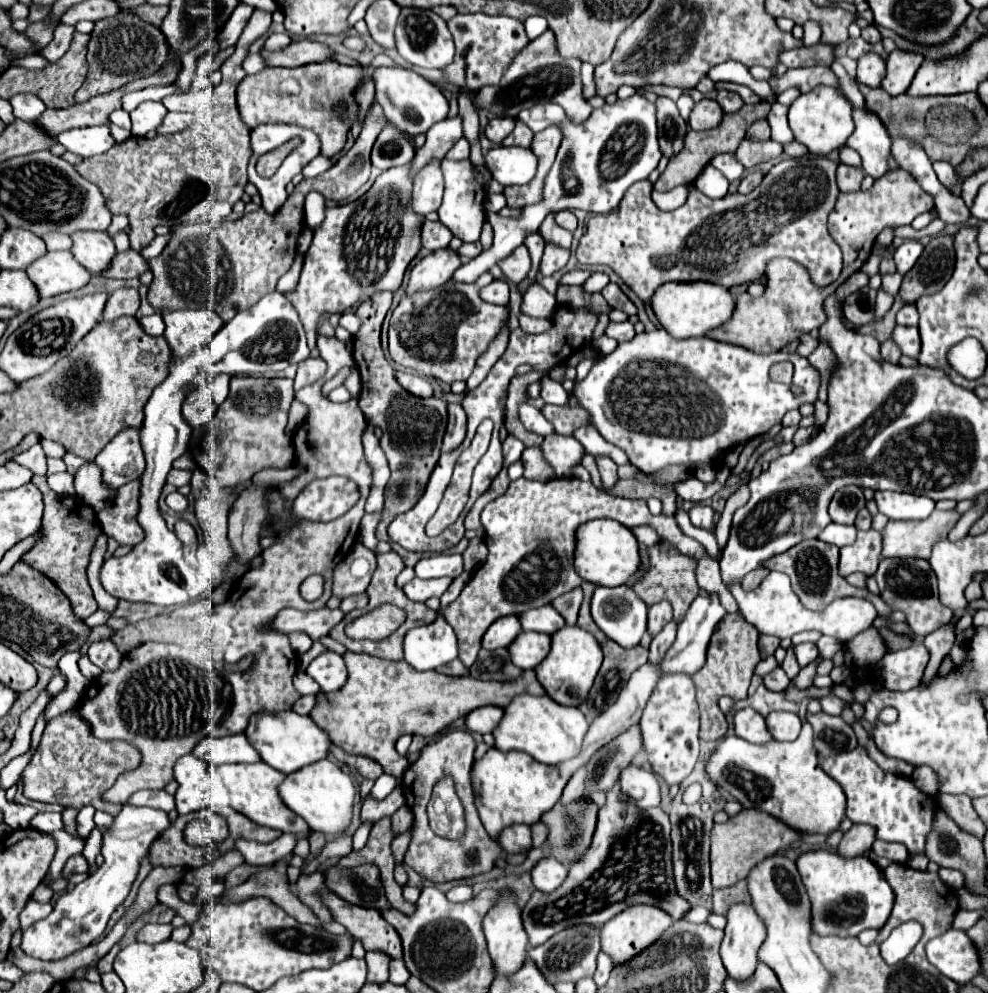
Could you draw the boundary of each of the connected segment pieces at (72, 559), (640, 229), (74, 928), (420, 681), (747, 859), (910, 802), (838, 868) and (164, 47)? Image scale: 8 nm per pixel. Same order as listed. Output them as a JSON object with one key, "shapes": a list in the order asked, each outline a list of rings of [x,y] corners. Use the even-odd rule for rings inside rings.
{"shapes":[[[[32,476],[32,484],[42,490],[44,496],[44,522],[42,522],[42,540],[36,542],[28,552],[22,554],[22,562],[34,566],[42,574],[46,574],[72,602],[74,616],[78,620],[88,618],[98,610],[96,600],[92,596],[92,588],[86,578],[86,568],[90,564],[92,554],[92,540],[98,540],[102,534],[100,522],[96,518],[96,512],[78,496],[60,496],[52,492],[46,484],[46,476]],[[52,540],[58,540],[52,544]]],[[[806,154],[802,158],[782,160],[772,166],[762,184],[750,194],[726,194],[720,200],[706,198],[694,184],[688,186],[688,200],[672,210],[660,210],[650,198],[650,182],[642,180],[628,188],[620,206],[608,214],[596,214],[588,220],[586,234],[580,238],[576,258],[580,264],[606,264],[610,266],[642,300],[648,302],[658,286],[670,280],[704,280],[726,288],[748,286],[766,278],[766,262],[772,258],[790,258],[804,264],[816,286],[832,284],[842,270],[842,252],[830,238],[826,220],[838,198],[836,162],[820,156]]],[[[122,806],[122,812],[114,818],[112,828],[104,834],[102,840],[102,856],[104,864],[98,872],[84,882],[76,884],[68,892],[64,892],[56,904],[52,914],[34,922],[34,926],[22,930],[20,948],[38,960],[62,960],[76,950],[86,948],[96,938],[102,936],[106,924],[114,910],[126,900],[132,882],[136,880],[142,858],[148,854],[152,842],[168,828],[168,814],[154,808],[138,808],[138,806]]],[[[346,652],[344,662],[348,666],[346,686],[336,690],[336,692],[328,692],[328,694],[320,692],[318,702],[316,702],[310,716],[322,730],[326,730],[326,734],[330,734],[330,740],[336,746],[340,746],[344,752],[372,758],[374,762],[378,762],[384,768],[386,774],[392,774],[396,778],[400,778],[404,774],[404,770],[408,768],[406,758],[402,758],[394,748],[394,742],[398,740],[398,736],[402,736],[402,734],[434,736],[440,730],[444,730],[448,724],[452,724],[456,718],[466,716],[468,712],[472,712],[480,706],[500,706],[500,708],[504,708],[512,702],[512,698],[516,694],[524,694],[524,692],[534,694],[534,696],[544,694],[544,688],[536,680],[534,670],[524,670],[512,682],[482,682],[482,680],[476,680],[472,676],[452,678],[452,676],[444,676],[444,674],[436,674],[436,672],[418,672],[412,666],[408,666],[404,660],[392,662],[392,660],[368,656],[368,654]]],[[[742,810],[734,818],[730,818],[724,824],[716,824],[712,828],[712,886],[714,888],[726,888],[734,886],[736,882],[744,880],[750,872],[750,866],[756,866],[756,862],[768,858],[770,854],[776,854],[778,850],[784,850],[786,846],[800,840],[804,834],[798,830],[790,830],[784,822],[778,822],[778,818],[758,812],[758,810]]],[[[862,746],[842,756],[822,758],[822,770],[834,778],[846,794],[846,816],[854,824],[870,824],[876,828],[876,838],[886,842],[902,842],[910,854],[924,854],[926,836],[932,830],[932,820],[938,811],[935,797],[920,792],[908,778],[884,772]]],[[[830,850],[804,852],[796,858],[798,872],[810,894],[812,932],[820,936],[858,936],[866,928],[882,928],[892,912],[894,894],[882,870],[866,856],[844,858]]],[[[128,8],[120,10],[112,18],[98,20],[94,24],[94,30],[90,32],[86,58],[88,58],[88,74],[84,84],[76,92],[76,102],[86,102],[92,96],[108,94],[112,90],[126,86],[132,80],[156,74],[172,60],[170,46],[166,44],[166,38],[160,32],[160,28],[144,22]]]]}

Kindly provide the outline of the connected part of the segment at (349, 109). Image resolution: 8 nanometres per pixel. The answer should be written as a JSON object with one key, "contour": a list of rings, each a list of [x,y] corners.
{"contour":[[[312,62],[298,68],[264,68],[254,76],[246,76],[238,86],[238,110],[242,120],[256,128],[266,122],[286,122],[312,128],[322,142],[324,156],[336,156],[346,134],[356,122],[354,90],[360,86],[364,70],[338,62]]]}

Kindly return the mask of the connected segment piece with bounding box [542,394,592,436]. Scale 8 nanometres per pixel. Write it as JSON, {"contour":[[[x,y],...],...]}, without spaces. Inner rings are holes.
{"contour":[[[570,394],[566,406],[546,404],[542,408],[542,414],[546,416],[546,420],[550,420],[554,424],[556,432],[562,436],[572,436],[576,428],[592,424],[590,414],[586,414],[586,410],[582,410],[582,406],[578,406],[574,394]]]}

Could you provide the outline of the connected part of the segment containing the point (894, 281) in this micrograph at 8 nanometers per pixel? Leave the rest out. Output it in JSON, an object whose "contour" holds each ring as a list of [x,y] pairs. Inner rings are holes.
{"contour":[[[884,274],[882,276],[882,288],[888,292],[890,290],[890,294],[898,294],[898,288],[900,288],[900,282],[902,282],[902,274]]]}

